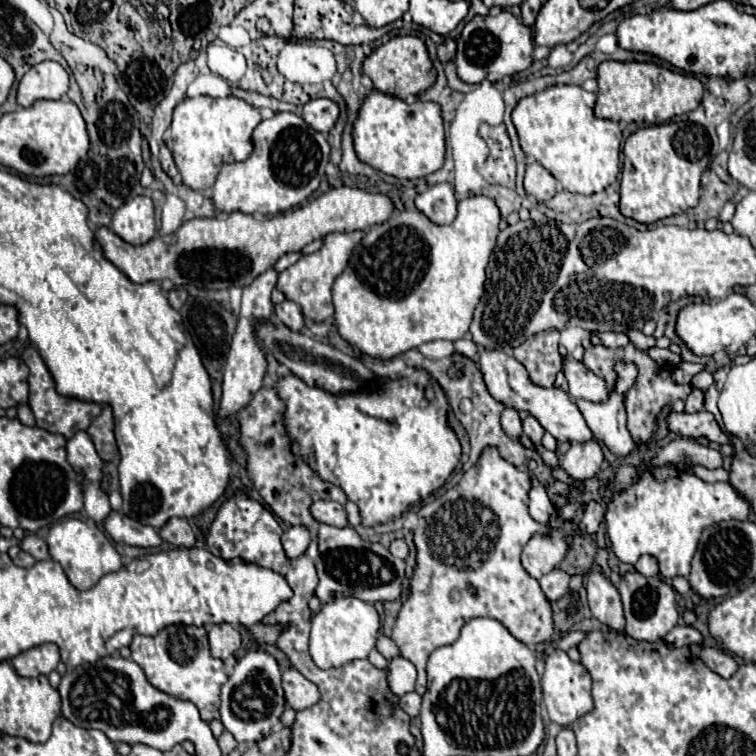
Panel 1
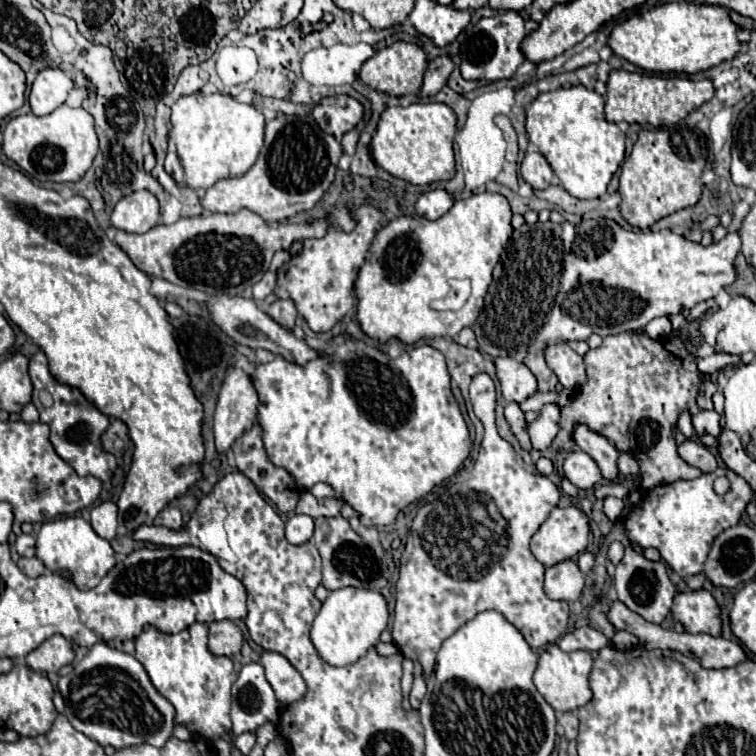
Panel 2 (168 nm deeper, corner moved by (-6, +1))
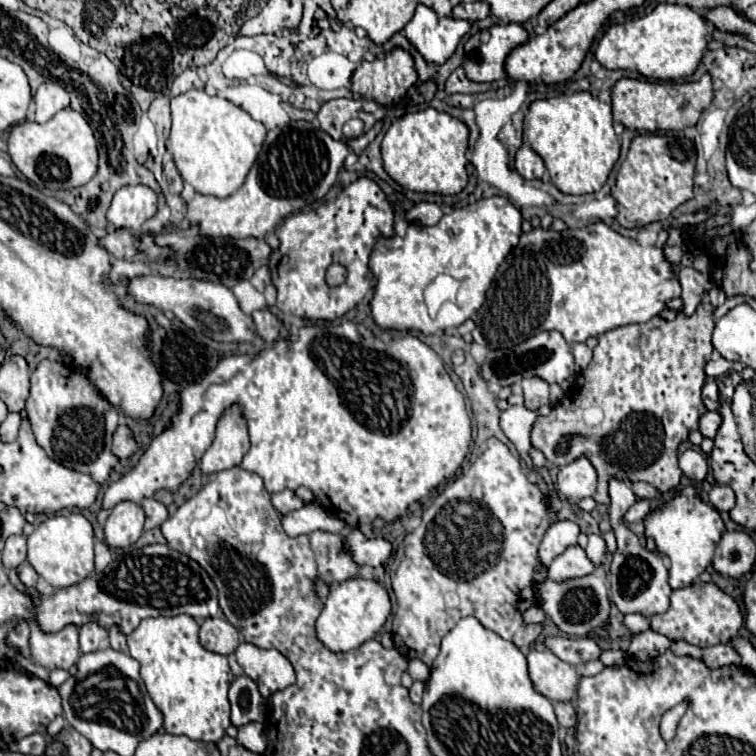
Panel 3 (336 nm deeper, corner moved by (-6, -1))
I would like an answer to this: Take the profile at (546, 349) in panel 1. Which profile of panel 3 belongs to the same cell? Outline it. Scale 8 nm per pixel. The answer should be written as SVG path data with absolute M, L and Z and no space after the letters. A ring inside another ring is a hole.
M529 377L521 381L525 407L531 411L537 411L539 407L549 403L549 385L545 381L539 381L539 377Z

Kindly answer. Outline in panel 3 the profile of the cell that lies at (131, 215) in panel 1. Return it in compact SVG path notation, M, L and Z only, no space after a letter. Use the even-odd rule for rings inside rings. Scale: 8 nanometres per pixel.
M125 185L115 193L107 211L107 221L113 227L123 225L139 233L139 229L143 229L143 225L155 215L155 211L157 195L153 189L149 189L147 185Z

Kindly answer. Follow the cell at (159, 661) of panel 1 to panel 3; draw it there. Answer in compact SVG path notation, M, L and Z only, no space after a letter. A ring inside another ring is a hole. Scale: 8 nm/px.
M175 615L175 617L157 617L157 619L143 619L139 627L127 635L129 655L139 661L141 677L145 681L147 693L163 713L163 729L171 735L185 735L193 741L213 741L217 743L225 729L231 725L229 721L229 699L227 691L231 681L235 679L227 657L219 653L211 653L199 645L199 625L189 615Z

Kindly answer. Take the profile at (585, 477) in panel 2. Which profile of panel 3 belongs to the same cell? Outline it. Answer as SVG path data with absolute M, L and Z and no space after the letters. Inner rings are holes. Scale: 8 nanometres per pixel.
M585 457L575 459L571 465L565 465L557 473L557 491L569 503L579 503L579 499L593 497L595 489L597 489L597 473Z

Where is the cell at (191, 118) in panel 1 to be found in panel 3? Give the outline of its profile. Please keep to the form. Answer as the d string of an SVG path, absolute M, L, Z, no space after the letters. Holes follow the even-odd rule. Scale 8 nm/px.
M197 89L181 93L171 99L171 117L173 117L173 127L171 127L171 135L167 139L167 149L171 151L173 161L181 173L183 181L193 185L193 189L203 195L213 195L219 199L233 195L243 185L251 165L255 163L255 159L261 151L261 145L263 145L265 133L267 133L263 123L255 121L249 113L245 113L231 101L227 101L223 97L209 97L205 91L197 91Z

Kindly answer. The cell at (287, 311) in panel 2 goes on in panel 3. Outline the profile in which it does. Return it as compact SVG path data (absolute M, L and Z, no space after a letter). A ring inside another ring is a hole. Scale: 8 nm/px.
M263 309L263 311L253 311L253 313L251 313L251 319L253 319L253 323L255 323L255 333L257 333L259 339L271 343L271 341L275 341L275 339L279 337L281 321L279 321L273 313L269 313L267 309Z

